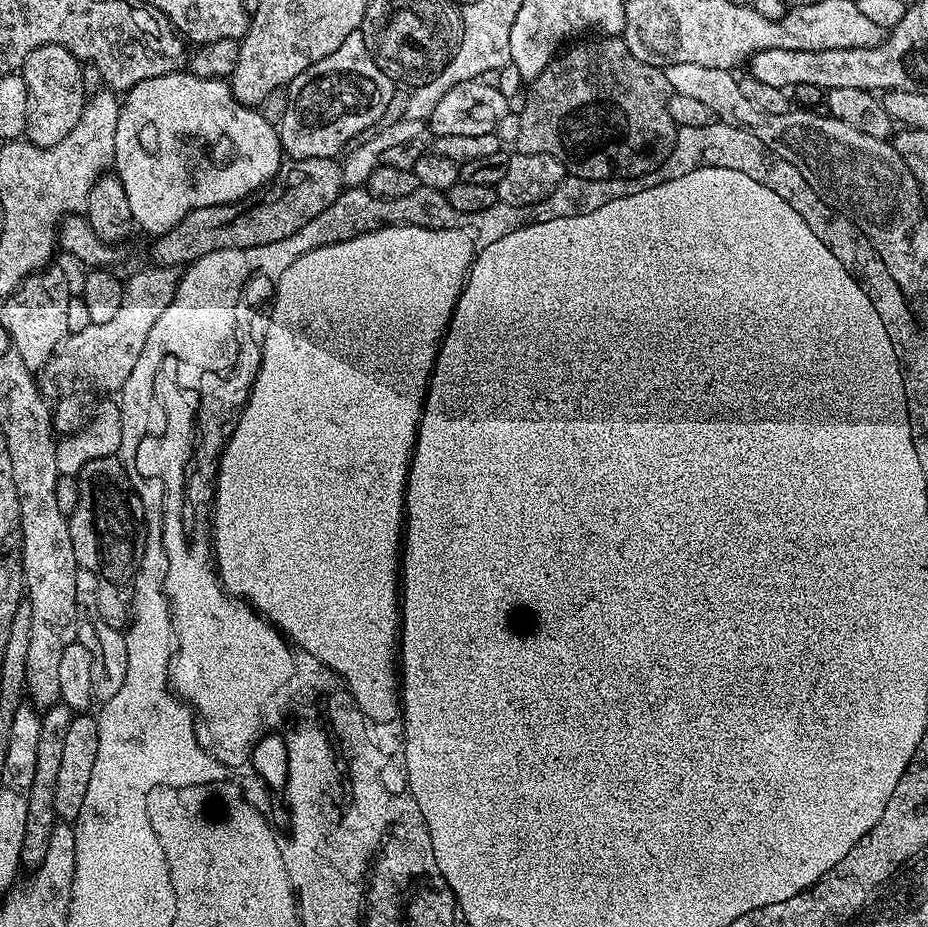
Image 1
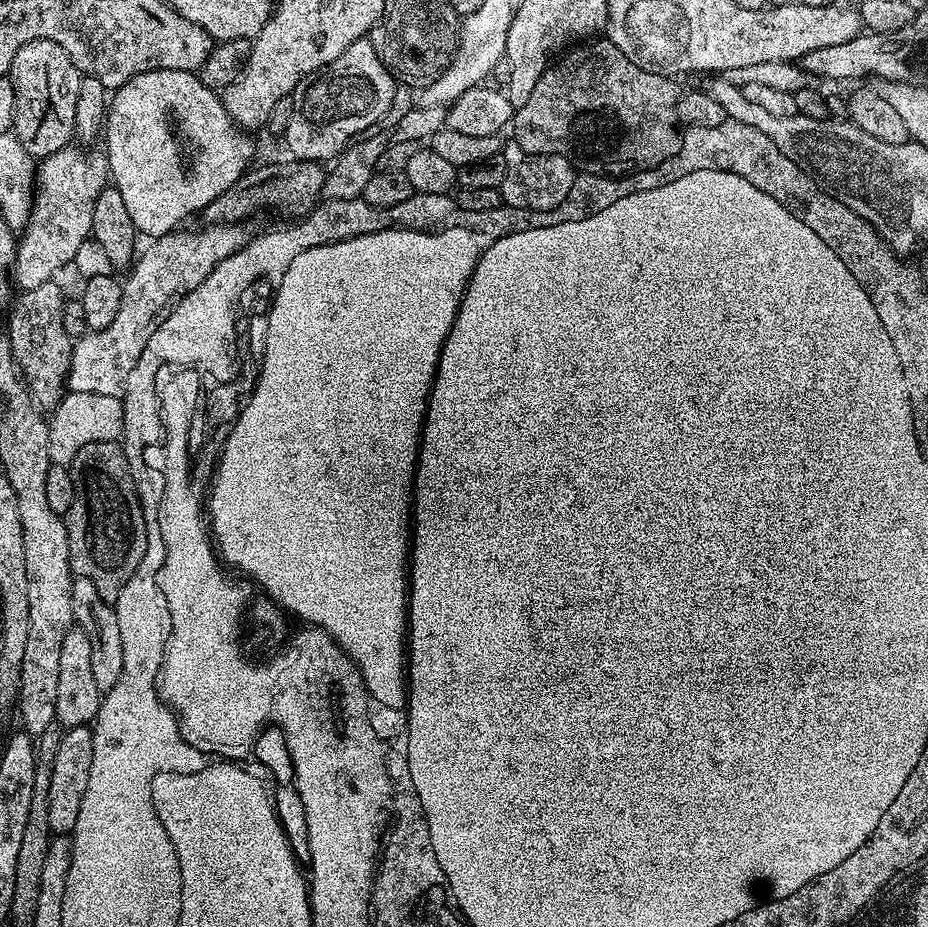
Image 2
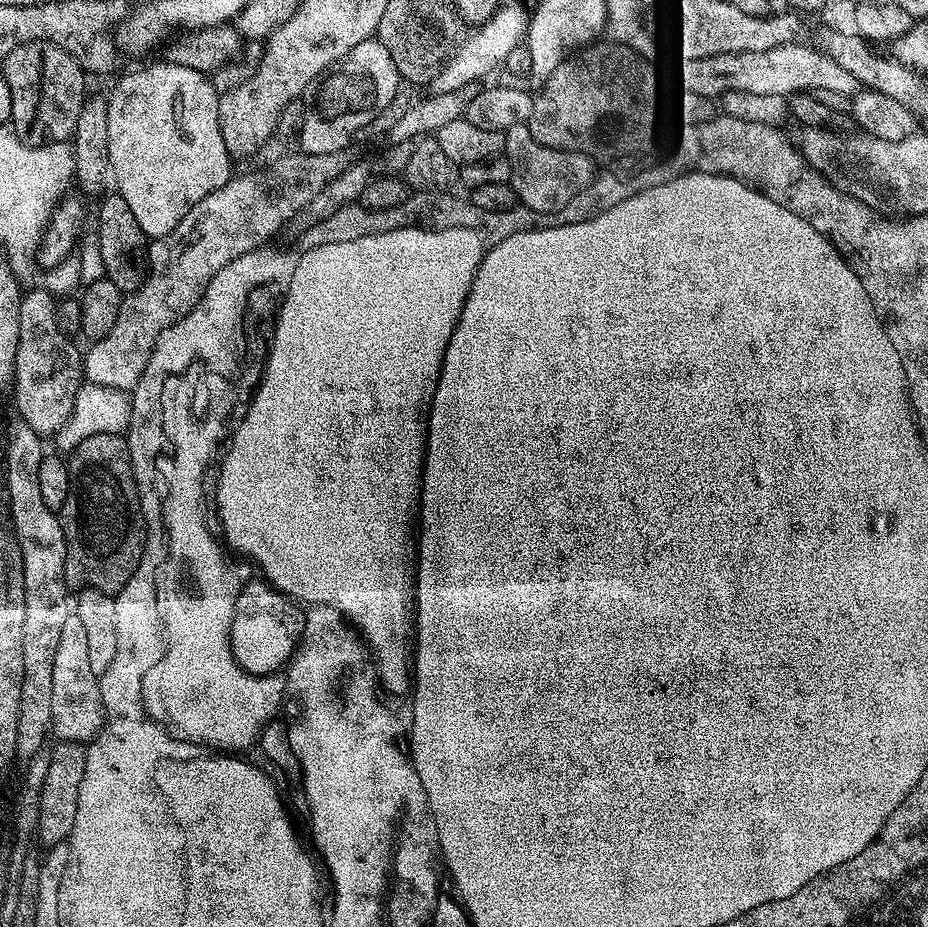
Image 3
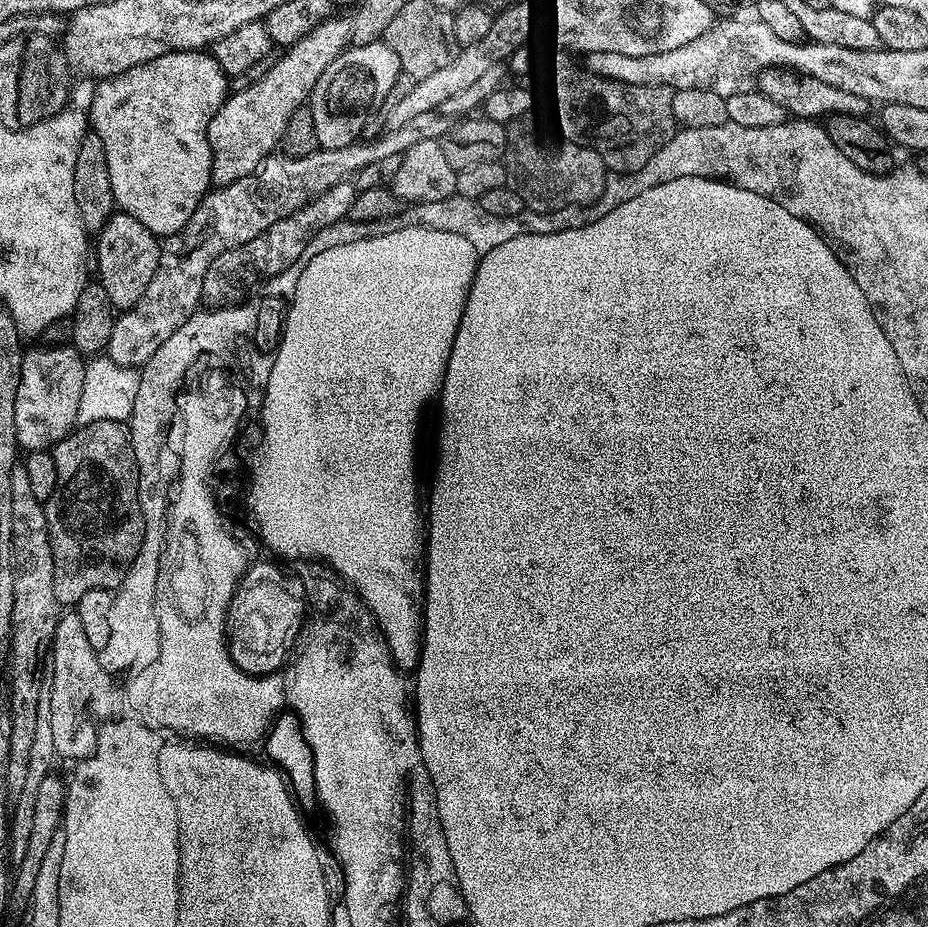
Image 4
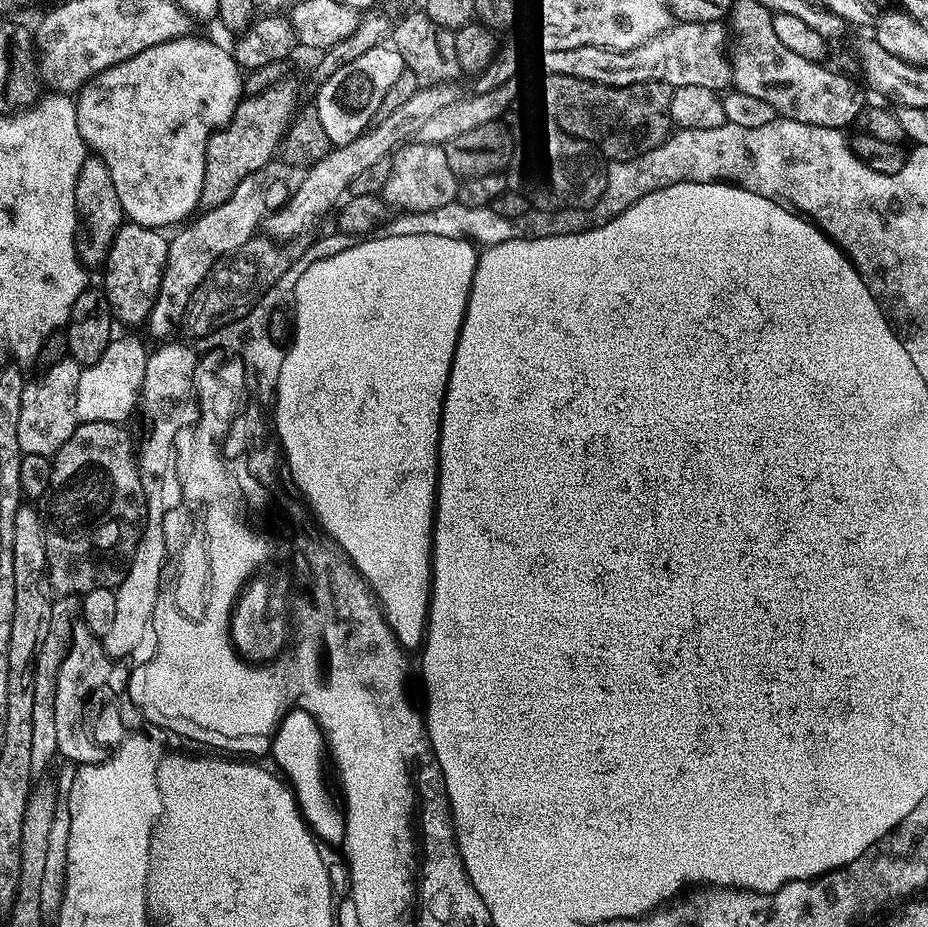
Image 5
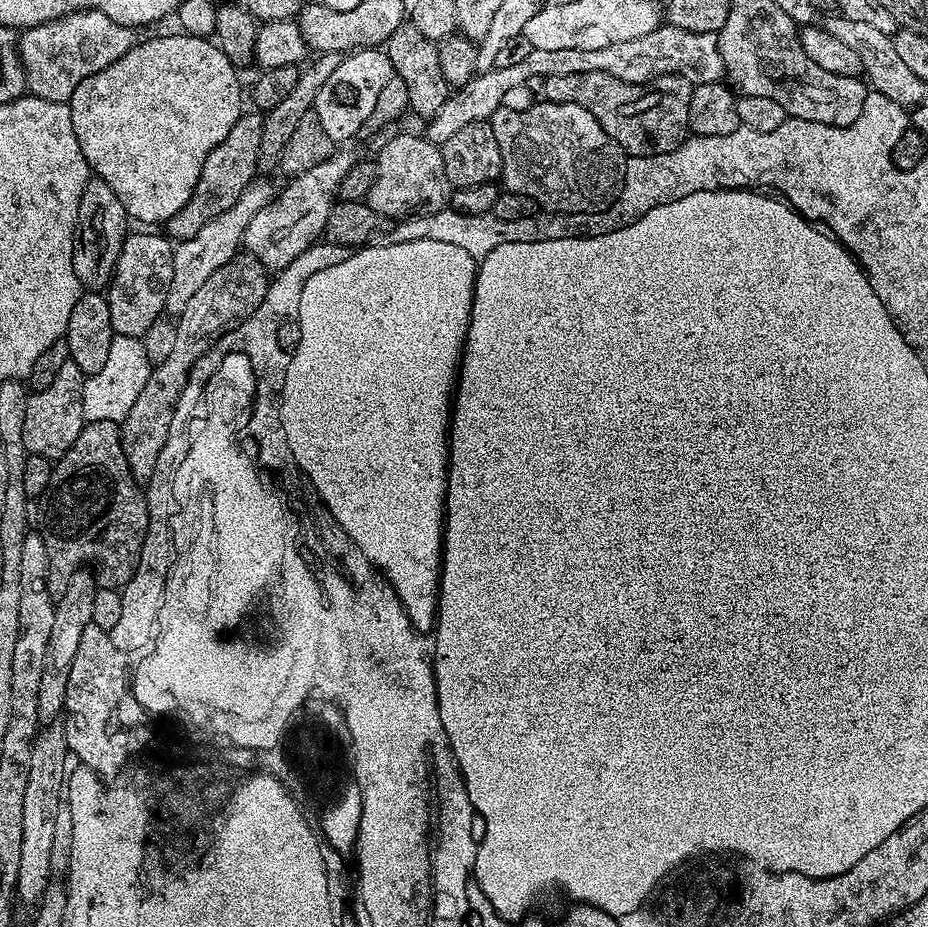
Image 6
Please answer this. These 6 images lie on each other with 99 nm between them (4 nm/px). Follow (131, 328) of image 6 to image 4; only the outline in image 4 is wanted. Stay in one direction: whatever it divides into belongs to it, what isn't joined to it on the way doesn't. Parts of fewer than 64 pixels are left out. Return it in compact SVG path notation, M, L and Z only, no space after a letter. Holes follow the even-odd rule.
M116 210L109 216L94 240L94 268L100 271L98 282L110 294L113 309L133 308L146 294L146 286L150 286L150 278L158 270L161 241L138 218Z

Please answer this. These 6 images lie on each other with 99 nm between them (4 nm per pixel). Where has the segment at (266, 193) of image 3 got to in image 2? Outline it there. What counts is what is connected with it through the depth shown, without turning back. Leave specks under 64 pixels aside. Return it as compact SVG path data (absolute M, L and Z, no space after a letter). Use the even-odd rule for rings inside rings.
M236 222L204 224L197 232L177 230L155 237L149 243L152 245L135 257L127 273L128 280L123 281L122 302L114 322L97 332L89 331L73 343L67 391L120 396L130 370L138 362L154 330L162 325L186 294L194 291L211 274L218 262L230 258L230 254L248 244L250 232L240 227L244 226Z

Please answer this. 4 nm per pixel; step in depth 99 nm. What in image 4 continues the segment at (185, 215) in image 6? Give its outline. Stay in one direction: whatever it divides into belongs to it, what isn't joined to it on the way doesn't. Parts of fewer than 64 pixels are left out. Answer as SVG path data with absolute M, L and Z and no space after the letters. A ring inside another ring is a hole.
M340 14L329 15L310 29L305 36L287 45L280 57L272 60L270 70L245 88L236 88L221 104L208 124L208 141L212 151L212 183L216 188L230 186L238 178L246 178L277 151L286 122L294 110L305 107L314 90L314 82L322 78L322 70L349 47L351 19Z

